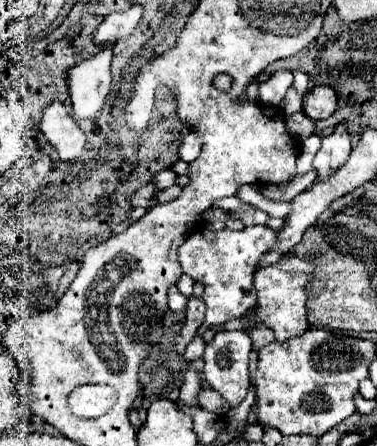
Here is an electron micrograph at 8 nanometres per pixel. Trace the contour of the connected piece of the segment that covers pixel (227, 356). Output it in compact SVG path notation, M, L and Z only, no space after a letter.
M217 332L215 338L207 344L203 360L205 360L205 380L213 390L217 390L229 406L239 406L249 390L249 354L251 354L251 338L247 332Z

